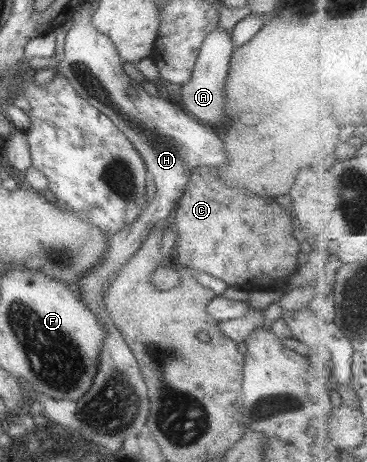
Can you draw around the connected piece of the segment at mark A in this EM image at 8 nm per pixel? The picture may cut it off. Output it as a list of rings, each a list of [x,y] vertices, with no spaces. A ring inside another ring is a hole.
[[[218,27],[213,29],[199,47],[191,78],[178,87],[180,89],[180,99],[177,102],[184,111],[201,124],[209,125],[212,128],[224,121],[224,107],[226,107],[225,77],[228,73],[229,59],[233,48],[229,32]]]

